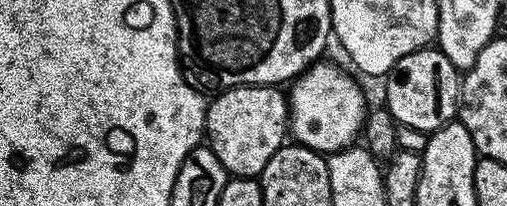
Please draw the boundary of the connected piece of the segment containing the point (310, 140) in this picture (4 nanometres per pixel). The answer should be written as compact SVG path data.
M315 62L288 88L288 128L293 139L313 152L329 154L351 147L366 123L368 103L362 88L342 68Z

